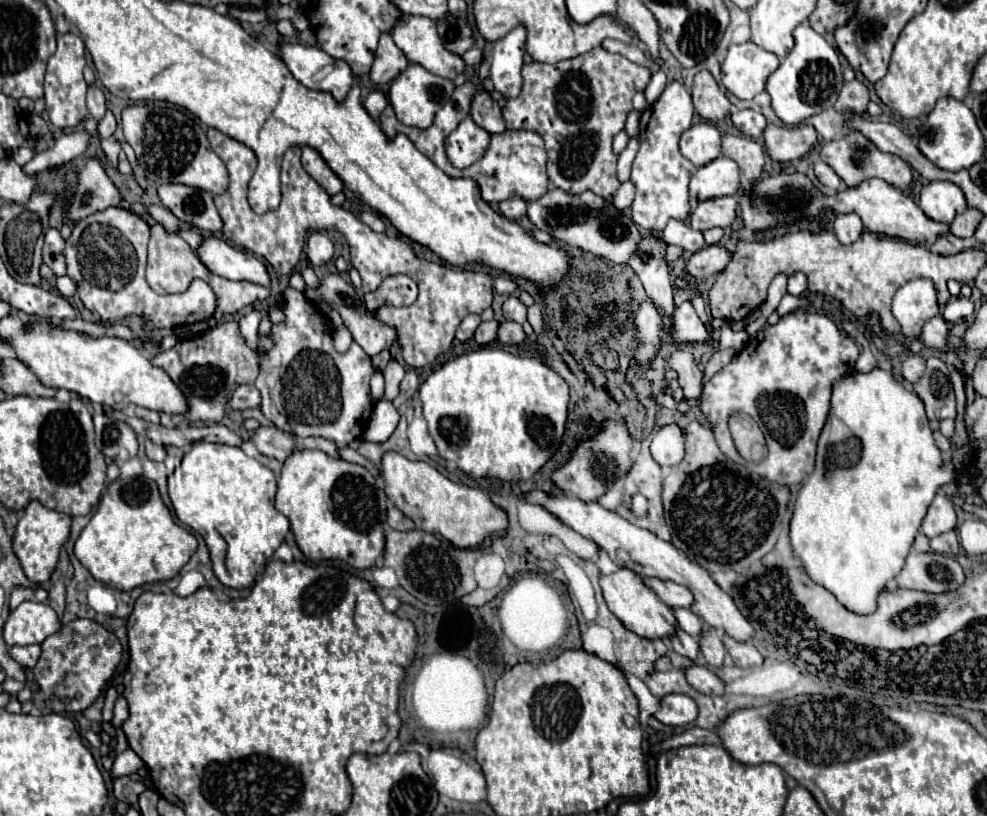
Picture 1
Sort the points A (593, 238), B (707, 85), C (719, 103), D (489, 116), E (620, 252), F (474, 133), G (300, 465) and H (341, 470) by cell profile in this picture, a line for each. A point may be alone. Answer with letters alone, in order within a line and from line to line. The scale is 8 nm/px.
A E
B C
D
F
G H

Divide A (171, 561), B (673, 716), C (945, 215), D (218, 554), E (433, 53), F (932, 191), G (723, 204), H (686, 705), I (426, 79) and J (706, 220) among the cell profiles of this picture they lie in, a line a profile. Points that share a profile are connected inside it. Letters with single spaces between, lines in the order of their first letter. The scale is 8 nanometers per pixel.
A
B H
C F
D
E
G J
I

